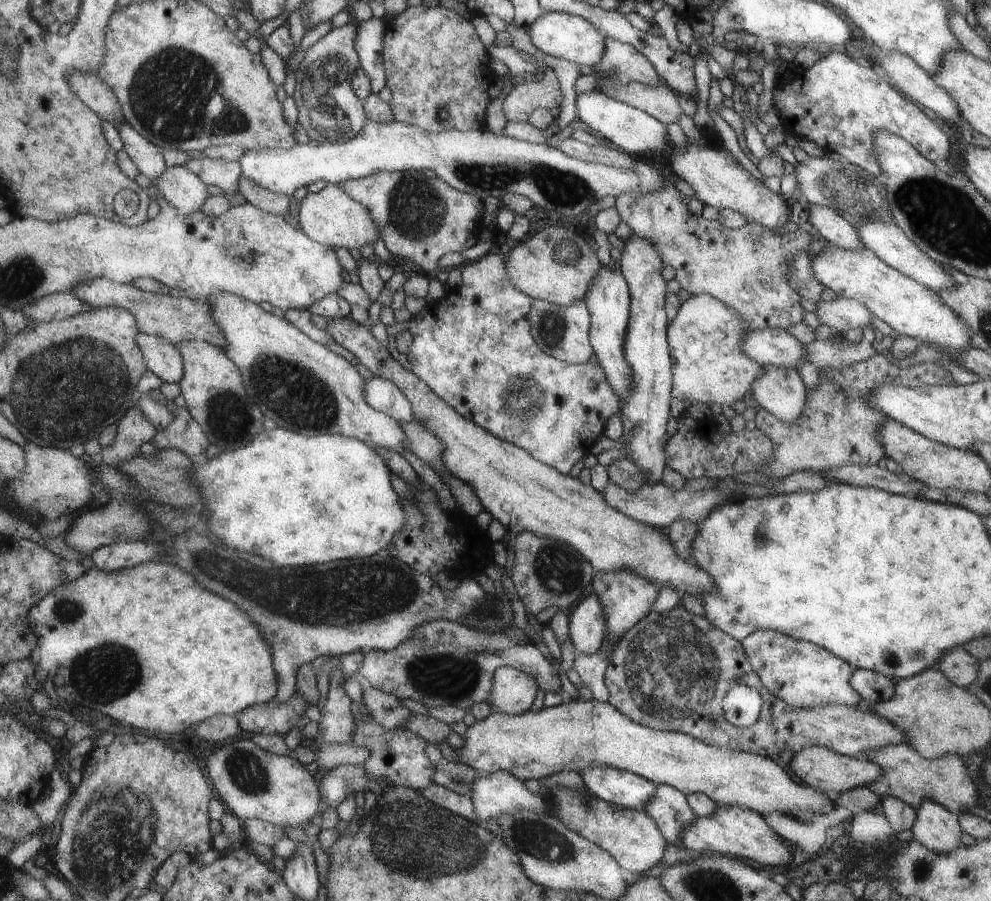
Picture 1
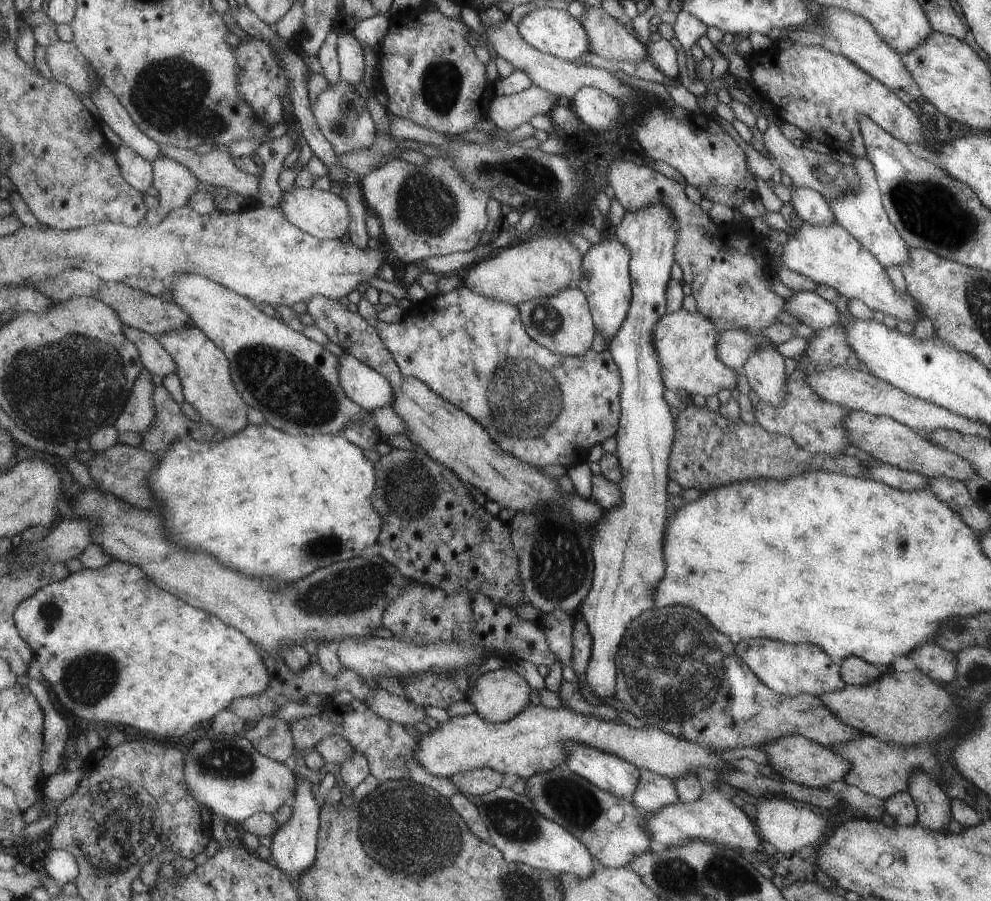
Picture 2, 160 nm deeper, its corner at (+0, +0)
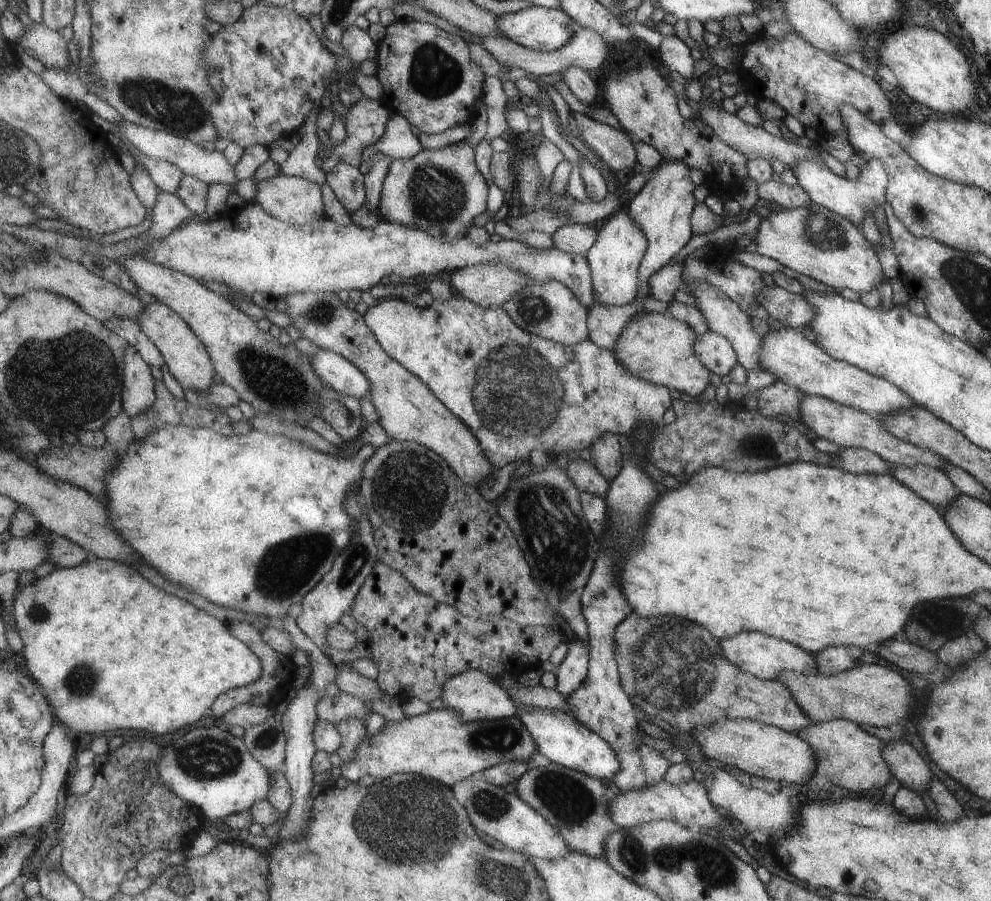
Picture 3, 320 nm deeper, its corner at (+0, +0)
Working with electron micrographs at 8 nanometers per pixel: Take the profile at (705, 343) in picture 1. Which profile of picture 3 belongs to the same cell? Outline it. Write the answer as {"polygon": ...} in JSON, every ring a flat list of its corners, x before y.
{"polygon":[[646,312,628,319,611,351,616,361,634,377,697,398,709,384,709,371,693,354,692,344,695,340,694,330,683,321,665,312]]}

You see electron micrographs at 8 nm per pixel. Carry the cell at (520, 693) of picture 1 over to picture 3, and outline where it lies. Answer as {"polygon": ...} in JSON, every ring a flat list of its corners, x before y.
{"polygon":[[471,669,449,678,445,683,441,699,444,706,455,709,466,723,509,718,517,715,519,708,519,703,503,686,503,680,494,679,479,669]]}

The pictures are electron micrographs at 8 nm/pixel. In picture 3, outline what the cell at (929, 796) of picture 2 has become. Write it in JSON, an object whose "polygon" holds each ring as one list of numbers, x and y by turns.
{"polygon":[[905,740,884,742,881,753,889,772,902,786,911,787,913,790,926,790,931,772,923,758]]}

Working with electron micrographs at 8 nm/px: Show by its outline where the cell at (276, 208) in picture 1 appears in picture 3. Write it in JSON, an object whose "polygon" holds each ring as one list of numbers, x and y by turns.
{"polygon":[[121,121,119,123,111,123,108,127,115,132,123,132,124,136,129,139,143,154,154,159,169,161,178,167,185,175,189,175,201,179,207,184,236,184,236,173,234,166,227,162,227,158,223,153,218,151,209,152,205,147,195,144,190,140,169,134,165,131,156,131,147,127,139,126,138,124]]}

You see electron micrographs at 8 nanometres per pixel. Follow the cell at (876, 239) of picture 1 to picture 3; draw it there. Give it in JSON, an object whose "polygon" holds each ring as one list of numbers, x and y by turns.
{"polygon":[[854,154,853,161,859,171,857,180,846,180,833,174,823,162,817,159,799,159,790,170,796,178,796,184,805,190,811,202,827,207,860,228,863,212,871,212,873,206,880,206,885,201,884,194,888,178,886,166,882,160,871,159,863,163,862,159]]}

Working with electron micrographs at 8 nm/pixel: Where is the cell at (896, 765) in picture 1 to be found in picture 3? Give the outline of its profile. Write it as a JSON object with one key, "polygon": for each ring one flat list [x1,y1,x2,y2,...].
{"polygon":[[833,719,824,723,809,723,800,728,796,735,803,739,813,752,817,752,817,772,830,783,846,790,849,794,859,796,871,789,883,789,891,778,888,766,883,759,881,749,884,742,871,734,865,733,856,723,847,719]]}

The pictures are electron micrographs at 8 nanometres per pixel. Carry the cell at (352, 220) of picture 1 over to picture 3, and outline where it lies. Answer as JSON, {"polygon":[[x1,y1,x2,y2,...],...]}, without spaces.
{"polygon":[[283,173,262,181,253,179,256,185,254,202,257,202,271,216,280,218,283,222,292,225,313,225,319,219,326,218,323,190,320,184,315,184,307,179,290,177]]}

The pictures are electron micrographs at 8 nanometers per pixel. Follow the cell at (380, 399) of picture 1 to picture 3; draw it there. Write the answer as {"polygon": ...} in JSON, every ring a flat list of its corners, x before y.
{"polygon":[[322,348,310,359,313,370,330,387,359,400,363,397,372,398,367,375,342,354]]}

